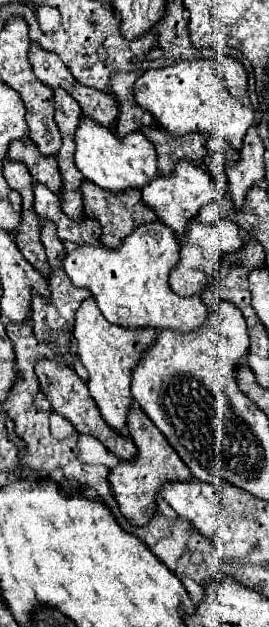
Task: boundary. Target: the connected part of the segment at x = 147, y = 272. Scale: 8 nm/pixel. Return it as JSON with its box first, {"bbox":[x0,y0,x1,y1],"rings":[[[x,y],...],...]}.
{"bbox":[63,219,209,331],"rings":[[[157,219],[155,223],[139,225],[115,249],[87,243],[73,245],[73,249],[65,253],[63,269],[75,285],[87,287],[93,293],[109,323],[121,327],[169,327],[175,331],[195,331],[207,319],[209,309],[199,297],[181,297],[171,291],[167,275],[177,259],[177,239],[171,227]]]}

